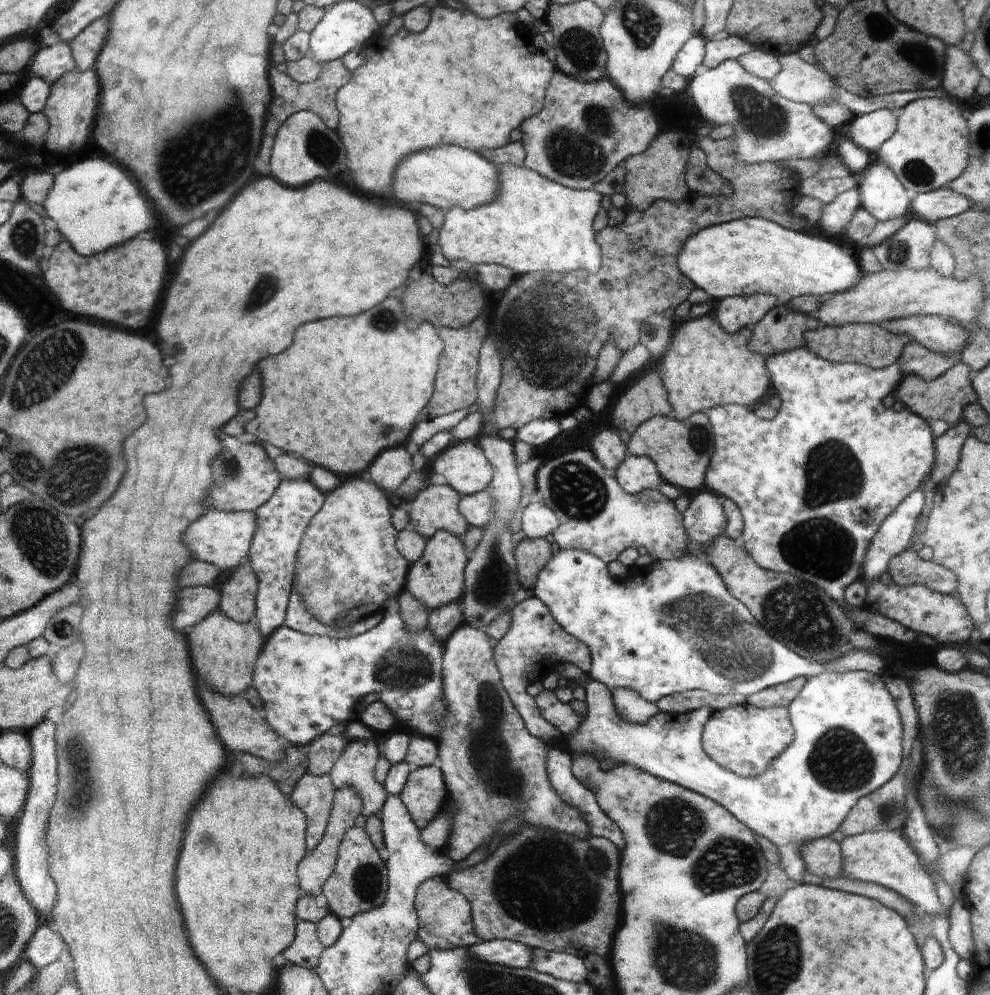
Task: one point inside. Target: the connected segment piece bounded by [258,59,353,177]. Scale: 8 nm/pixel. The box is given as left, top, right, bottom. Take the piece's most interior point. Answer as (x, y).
(290, 96)

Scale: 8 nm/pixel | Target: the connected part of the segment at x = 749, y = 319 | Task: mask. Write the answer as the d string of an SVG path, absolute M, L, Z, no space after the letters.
M770 294L732 296L716 302L716 320L726 328L726 332L738 332L764 319L764 316L778 306L780 301Z

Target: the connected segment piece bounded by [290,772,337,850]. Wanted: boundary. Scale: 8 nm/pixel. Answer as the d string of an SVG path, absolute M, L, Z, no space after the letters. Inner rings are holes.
M306 772L292 791L292 800L310 820L310 850L321 842L333 810L337 791L330 774L314 776Z

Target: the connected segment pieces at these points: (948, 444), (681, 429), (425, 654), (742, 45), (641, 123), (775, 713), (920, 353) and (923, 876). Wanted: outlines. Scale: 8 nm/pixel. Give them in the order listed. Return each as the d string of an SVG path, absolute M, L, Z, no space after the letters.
M963 419L938 437L938 468L934 468L934 476L930 476L934 484L946 482L946 478L954 472L960 458L960 450L970 434L972 428Z
M698 414L694 416L694 420L686 422L656 416L632 432L625 447L632 456L646 456L653 460L665 482L676 486L682 492L690 490L693 495L698 490L703 490L704 474L708 471L710 460L716 451L716 440L706 414Z
M390 600L388 604L384 605L380 616L384 616L384 618L379 620L376 626L358 636L347 639L333 639L327 636L307 635L306 633L295 631L284 625L281 626L280 630L274 632L274 636L270 635L268 642L266 642L266 656L262 656L262 654L264 654L264 651L262 651L260 658L257 659L257 668L256 672L254 672L254 688L260 692L262 701L264 702L264 700L266 700L263 706L266 708L270 724L282 738L286 739L290 744L293 743L305 749L309 743L312 743L317 737L324 735L326 730L330 730L332 726L342 724L342 722L348 722L348 720L352 718L352 708L356 706L356 702L358 702L362 696L376 693L379 696L378 701L384 702L391 711L393 710L398 725L409 726L416 732L416 735L410 735L400 731L393 731L393 733L386 737L386 742L382 744L378 743L380 753L390 762L391 766L400 764L400 762L405 760L405 756L409 752L410 740L412 740L414 736L423 736L424 738L434 738L436 740L438 730L440 730L440 720L442 720L442 716L446 714L446 700L444 700L444 692L442 692L442 661L445 653L445 642L436 640L434 634L432 634L427 627L422 628L420 632L414 632L414 634L408 632L408 630L406 630L406 624L404 624L404 620L402 620L402 612L400 612L398 600Z
M729 36L724 40L707 39L703 64L706 68L716 68L720 62L738 59L739 56L750 50L752 50L752 45L740 36Z
M564 72L554 74L546 88L545 106L538 115L530 116L518 128L521 133L520 142L525 148L526 168L540 172L542 176L566 185L572 189L590 189L595 183L605 178L620 162L630 157L642 156L644 150L658 134L658 126L654 128L654 114L646 106L630 106L613 82L598 80L598 84L584 82Z
M745 702L726 709L715 709L704 728L704 749L709 757L738 776L760 776L770 762L793 743L794 728L786 706L766 709Z
M916 342L906 346L906 352L902 352L902 360L900 360L900 368L904 375L914 374L914 376L920 376L922 380L937 379L952 364L954 364L954 358L932 354Z
M870 831L846 836L842 840L842 860L842 877L885 886L909 900L921 913L931 918L942 912L949 916L950 910L942 906L935 891L935 882L930 880L928 872L922 868L921 860L906 842L903 833Z

